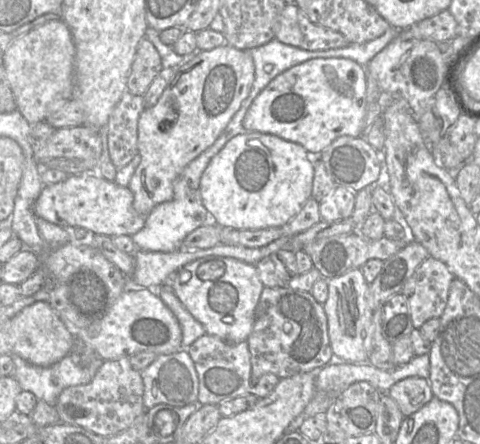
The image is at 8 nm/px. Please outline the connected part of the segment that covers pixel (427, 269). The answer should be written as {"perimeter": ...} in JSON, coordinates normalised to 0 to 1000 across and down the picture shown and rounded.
{"perimeter":[[[896,577],[867,606],[835,658],[850,680],[863,741],[921,712],[946,628],[923,590]]]}

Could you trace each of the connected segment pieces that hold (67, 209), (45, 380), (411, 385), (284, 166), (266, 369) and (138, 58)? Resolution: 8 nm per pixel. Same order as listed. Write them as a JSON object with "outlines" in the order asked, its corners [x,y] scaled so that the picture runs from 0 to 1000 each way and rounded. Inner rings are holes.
{"outlines":[[[[169,390],[92,417],[71,473],[77,486],[131,514],[173,514],[198,529],[229,534],[277,532],[300,511],[306,491],[279,471],[277,450],[277,435],[267,421],[221,405],[204,390]]],[[[142,797],[104,827],[73,824],[38,800],[19,800],[29,815],[23,842],[48,881],[67,883],[79,901],[115,917],[129,878],[185,863],[219,813],[202,806],[179,827],[156,820]]],[[[848,849],[838,854],[821,865],[806,885],[794,887],[808,887],[821,899],[844,939],[869,928],[904,894],[894,854],[877,849]]],[[[510,297],[485,309],[438,363],[423,387],[417,405],[417,432],[423,464],[444,486],[440,500],[454,509],[488,514],[496,518],[540,518],[554,514],[596,514],[602,500],[627,475],[635,457],[650,446],[650,423],[654,403],[654,365],[665,358],[665,349],[644,347],[631,329],[621,322],[592,315],[567,302],[542,297]]],[[[550,646],[533,694],[527,741],[513,768],[529,847],[567,840],[590,854],[619,840],[665,836],[698,811],[673,687],[656,676],[648,658],[600,646]]],[[[298,86],[288,99],[267,169],[265,203],[277,214],[300,216],[338,155],[327,110],[308,88]]]]}

